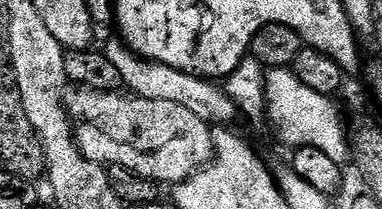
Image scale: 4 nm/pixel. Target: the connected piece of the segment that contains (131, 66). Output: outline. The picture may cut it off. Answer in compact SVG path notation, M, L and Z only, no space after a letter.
M128 48L109 50L108 56L121 77L121 86L128 93L136 94L139 98L147 100L167 100L171 104L179 104L187 108L187 112L195 112L199 120L210 124L229 124L233 117L238 117L239 111L233 105L229 95L212 81L199 78L195 74L184 74L167 64L153 62L149 58L140 58Z

